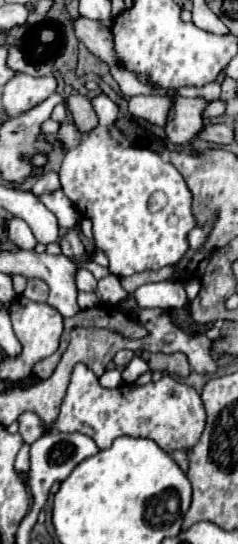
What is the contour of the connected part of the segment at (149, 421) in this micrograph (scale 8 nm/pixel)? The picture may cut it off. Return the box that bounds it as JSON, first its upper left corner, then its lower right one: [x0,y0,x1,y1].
[52,364,206,454]

